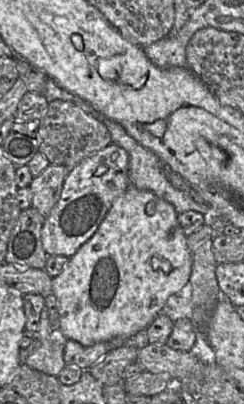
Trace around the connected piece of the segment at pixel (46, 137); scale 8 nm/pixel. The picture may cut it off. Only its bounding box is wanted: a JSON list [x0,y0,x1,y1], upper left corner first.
[39,100,112,169]

